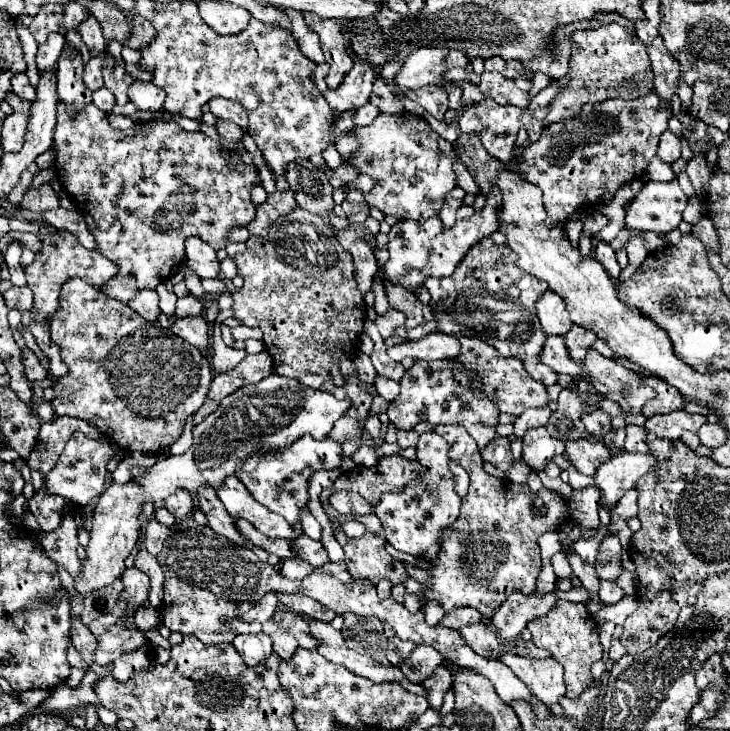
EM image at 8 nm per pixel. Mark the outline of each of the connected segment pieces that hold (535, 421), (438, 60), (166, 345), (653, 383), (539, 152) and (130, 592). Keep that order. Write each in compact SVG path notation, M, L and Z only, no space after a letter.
M529 408L513 424L515 426L515 438L523 440L523 436L525 436L527 430L537 428L537 426L545 426L547 420L549 420L549 416L551 416L551 410L549 408Z
M419 48L411 52L401 70L395 76L395 84L403 88L421 88L427 84L441 86L447 66L443 64L447 50L441 48Z
M69 280L61 288L59 308L51 320L51 340L61 346L61 358L69 366L67 376L55 378L55 400L51 402L55 414L87 420L117 446L131 452L161 452L161 448L171 446L183 432L189 416L205 402L213 380L209 360L201 356L197 348L191 348L191 344L175 336L171 330L161 328L157 320L145 320L127 304L109 298L83 280Z
M635 368L635 374L639 376L643 386L649 386L657 392L657 396L643 406L641 414L645 418L651 418L655 414L667 414L673 410L681 410L685 406L685 396L677 388L669 386L665 380L659 380L659 376L649 374L643 368Z
M653 90L647 96L635 100L609 98L599 104L585 104L579 116L547 126L537 142L527 142L523 152L513 162L511 170L519 172L519 176L525 182L531 182L541 188L548 214L547 225L563 226L571 218L571 214L599 206L605 194L614 194L623 184L633 182L635 178L645 174L649 160L655 156L659 136L667 130L669 118L671 104L659 100L659 96Z
M133 566L133 568L127 568L125 570L125 574L121 576L121 580L125 584L125 590L119 594L119 600L123 600L127 604L129 612L135 612L147 600L147 594L149 594L149 578L141 570L137 570Z

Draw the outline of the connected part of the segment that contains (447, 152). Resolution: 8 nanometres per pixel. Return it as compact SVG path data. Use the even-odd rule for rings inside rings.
M379 114L369 126L353 128L351 134L359 140L355 154L341 156L359 174L375 180L375 188L365 194L369 206L391 214L397 220L427 220L439 212L443 196L455 188L453 162L457 158L451 142L441 138L423 118L413 114ZM413 142L425 142L413 148Z

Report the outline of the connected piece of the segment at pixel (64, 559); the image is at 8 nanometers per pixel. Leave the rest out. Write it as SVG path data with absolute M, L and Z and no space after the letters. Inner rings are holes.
M71 504L63 508L63 520L57 530L43 534L41 544L49 558L57 564L63 564L65 570L75 578L79 576L79 558L77 558L77 524L75 524L75 512L79 510L79 504Z

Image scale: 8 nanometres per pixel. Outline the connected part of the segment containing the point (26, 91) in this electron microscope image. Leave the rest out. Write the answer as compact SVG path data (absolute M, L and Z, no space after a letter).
M15 74L11 84L13 84L13 92L19 94L21 98L25 98L29 102L35 100L35 88L31 86L31 82L29 82L29 78L25 74Z

